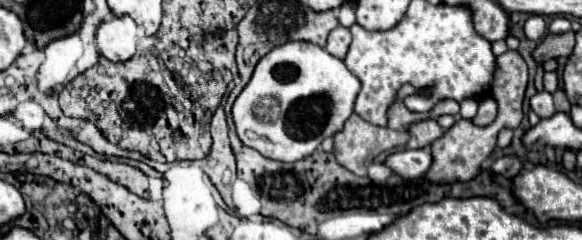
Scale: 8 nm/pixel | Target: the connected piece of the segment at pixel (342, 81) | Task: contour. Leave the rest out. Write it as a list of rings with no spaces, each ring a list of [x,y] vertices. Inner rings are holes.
[[[291,41],[269,51],[253,71],[251,81],[239,93],[233,103],[231,115],[237,129],[237,137],[243,145],[259,151],[267,159],[275,161],[299,161],[309,157],[325,137],[335,135],[343,129],[345,121],[353,113],[355,97],[359,93],[361,83],[345,63],[333,55],[329,55],[323,47],[307,43],[307,41]]]

